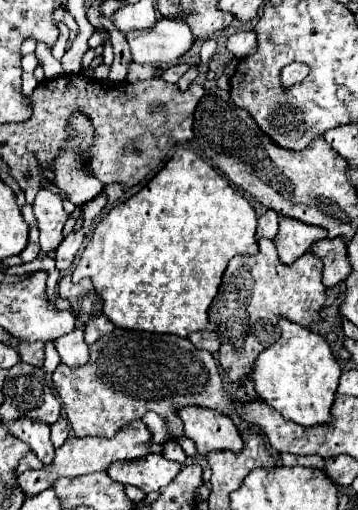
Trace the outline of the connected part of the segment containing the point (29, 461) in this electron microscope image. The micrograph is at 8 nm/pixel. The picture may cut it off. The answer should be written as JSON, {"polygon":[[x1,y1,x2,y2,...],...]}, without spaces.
{"polygon":[[27,453,21,461,19,461,19,465,17,465,17,473,23,473,23,471,27,471,27,469,41,469,43,467,43,463,33,455,33,453]]}

